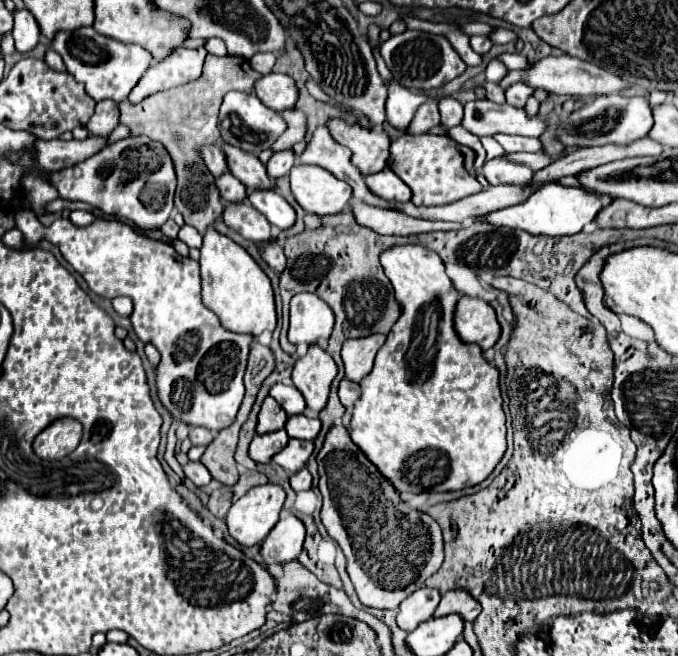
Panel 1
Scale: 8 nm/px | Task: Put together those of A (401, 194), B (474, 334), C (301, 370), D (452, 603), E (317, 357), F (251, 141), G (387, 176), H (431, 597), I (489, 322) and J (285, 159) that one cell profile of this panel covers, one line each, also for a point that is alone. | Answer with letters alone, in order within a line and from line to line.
A G
B I
C E
D
F
H
J

